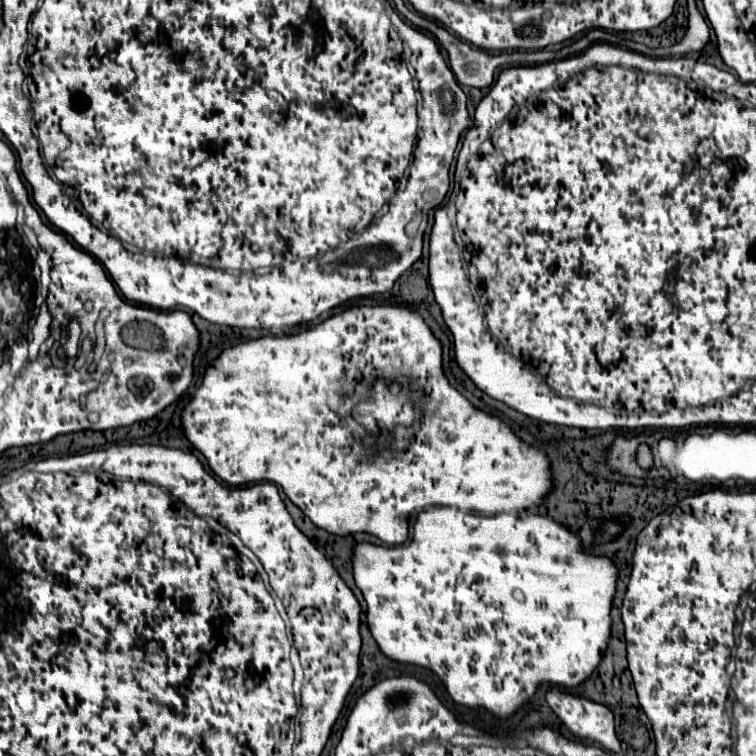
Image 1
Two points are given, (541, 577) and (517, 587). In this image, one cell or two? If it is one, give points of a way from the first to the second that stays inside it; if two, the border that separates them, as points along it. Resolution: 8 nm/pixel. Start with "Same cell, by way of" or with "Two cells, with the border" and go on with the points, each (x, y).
Same cell, by way of (532, 586)

